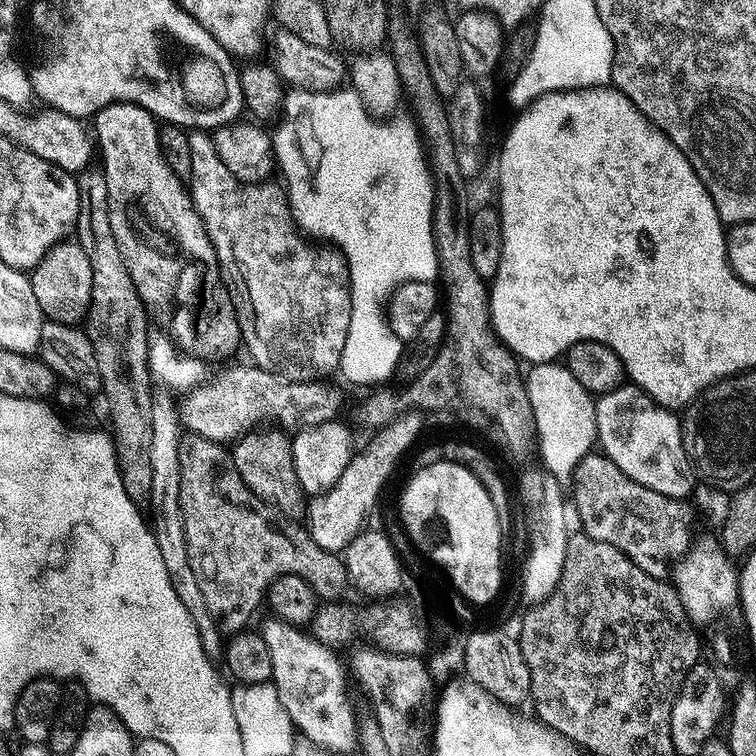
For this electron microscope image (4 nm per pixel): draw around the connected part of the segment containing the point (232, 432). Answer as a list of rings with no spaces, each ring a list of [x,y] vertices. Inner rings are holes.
[[[245,364],[224,369],[212,382],[205,382],[185,395],[188,397],[180,408],[180,416],[184,419],[183,427],[191,435],[217,442],[230,442],[245,430],[251,429],[252,420],[260,420],[263,416],[273,416],[277,420],[273,421],[281,429],[299,430],[307,428],[309,424],[321,424],[335,419],[339,415],[340,392],[331,388],[328,382],[282,382],[281,377]]]

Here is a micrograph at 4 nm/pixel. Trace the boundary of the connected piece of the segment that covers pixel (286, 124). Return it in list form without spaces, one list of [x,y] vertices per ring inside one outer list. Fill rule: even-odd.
[[[344,86],[333,87],[331,90],[323,91],[309,91],[307,88],[292,88],[291,90],[285,91],[282,99],[282,107],[278,112],[278,119],[275,121],[276,132],[271,133],[272,137],[272,154],[274,157],[275,167],[278,169],[278,172],[281,172],[284,175],[284,184],[283,187],[286,189],[286,201],[287,208],[289,210],[290,216],[294,221],[294,224],[301,233],[307,234],[309,232],[312,236],[317,236],[320,240],[329,240],[332,245],[338,249],[339,255],[342,257],[348,274],[348,294],[350,296],[350,330],[346,334],[346,346],[342,346],[342,358],[340,359],[340,367],[338,369],[339,375],[344,375],[346,379],[349,380],[352,384],[368,384],[367,386],[378,386],[383,382],[388,382],[392,376],[392,371],[400,364],[400,355],[403,354],[404,348],[406,348],[405,341],[400,340],[389,328],[388,322],[386,319],[385,311],[382,309],[382,305],[385,303],[386,297],[391,293],[392,289],[396,288],[399,284],[405,284],[408,280],[426,280],[429,282],[435,281],[437,277],[440,276],[440,259],[436,253],[436,242],[434,240],[434,230],[432,229],[432,215],[434,214],[434,190],[436,189],[435,184],[432,183],[432,169],[430,167],[430,161],[426,155],[426,144],[420,135],[420,129],[415,119],[411,115],[408,116],[396,116],[393,120],[386,120],[390,118],[377,118],[364,106],[364,100],[358,95],[358,93],[352,91],[351,87]]]

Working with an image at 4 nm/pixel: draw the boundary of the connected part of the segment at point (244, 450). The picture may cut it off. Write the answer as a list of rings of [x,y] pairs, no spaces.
[[[271,427],[245,431],[231,445],[230,455],[242,482],[250,486],[255,496],[271,502],[285,516],[296,518],[305,511],[306,493],[300,489],[298,474],[294,474],[292,442],[287,431]]]

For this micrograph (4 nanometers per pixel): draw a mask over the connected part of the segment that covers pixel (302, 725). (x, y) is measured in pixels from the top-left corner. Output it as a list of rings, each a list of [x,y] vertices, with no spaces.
[[[268,618],[262,627],[262,635],[270,654],[270,682],[276,687],[281,706],[292,720],[293,729],[303,739],[305,736],[309,745],[325,753],[354,751],[356,712],[344,693],[346,668],[340,665],[339,658],[332,653],[335,651],[329,645],[318,642],[304,628],[296,628],[275,618]]]

